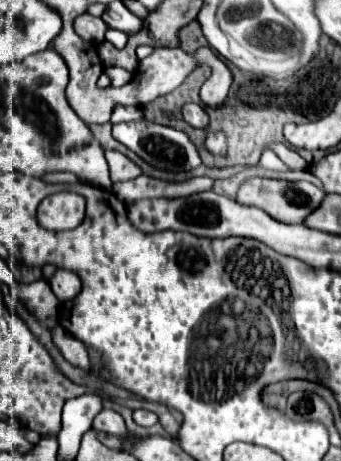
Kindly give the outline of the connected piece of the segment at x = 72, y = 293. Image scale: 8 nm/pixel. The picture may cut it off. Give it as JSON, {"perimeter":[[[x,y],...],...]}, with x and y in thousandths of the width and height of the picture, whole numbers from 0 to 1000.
{"perimeter":[[[167,586],[155,594],[155,603],[144,607],[161,642],[179,651],[179,655],[196,655],[208,646],[220,646],[238,629],[238,607],[226,603],[226,594],[202,590],[202,586]]]}

